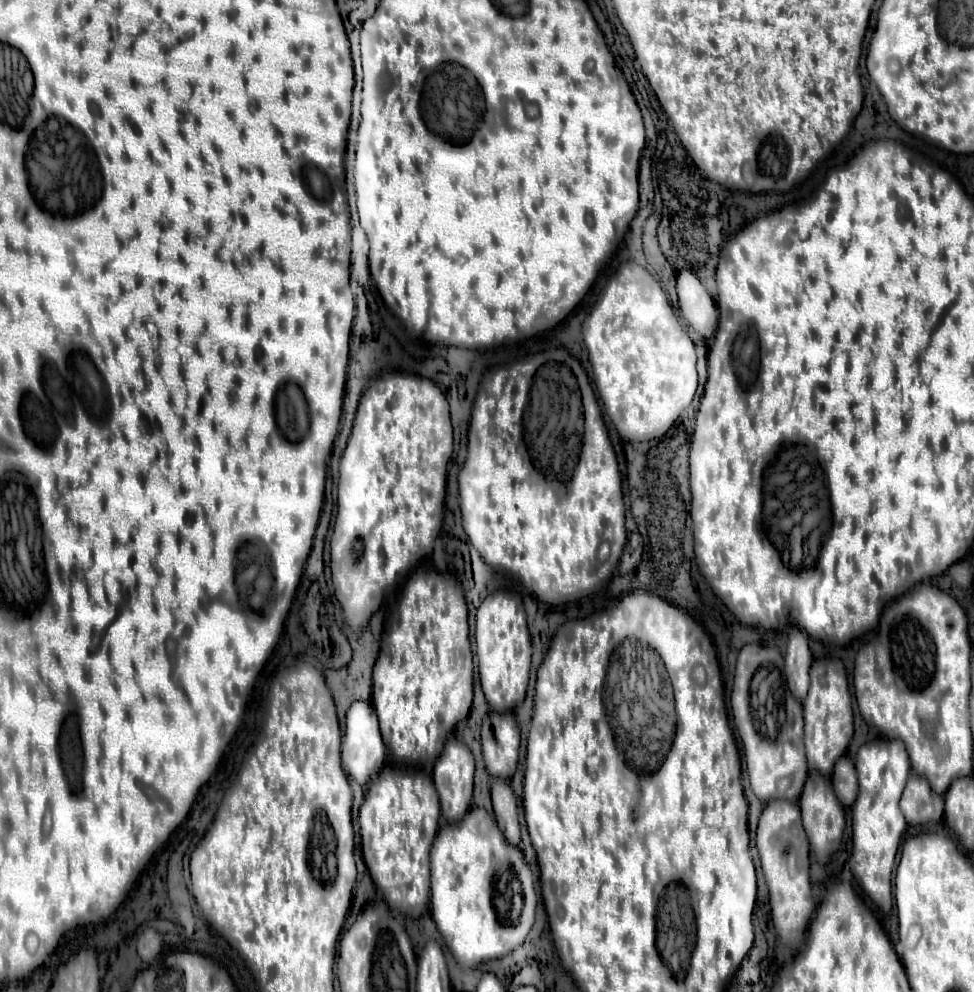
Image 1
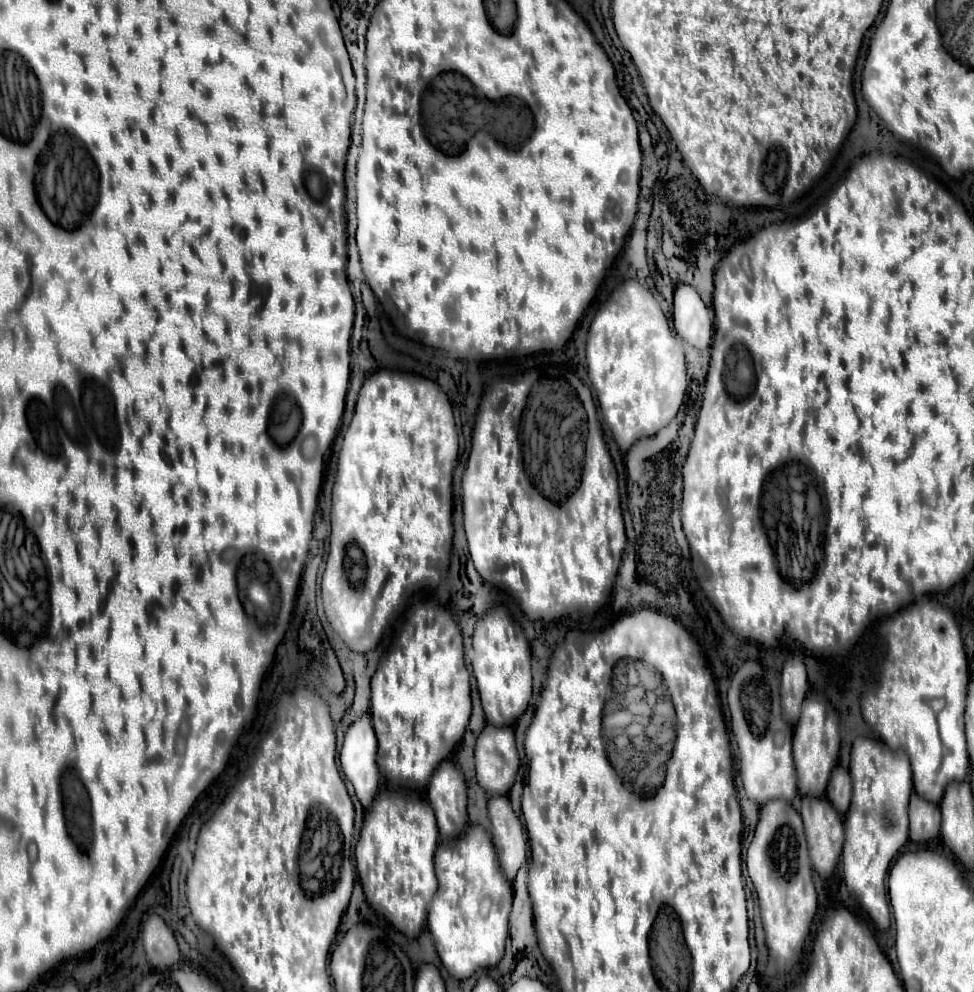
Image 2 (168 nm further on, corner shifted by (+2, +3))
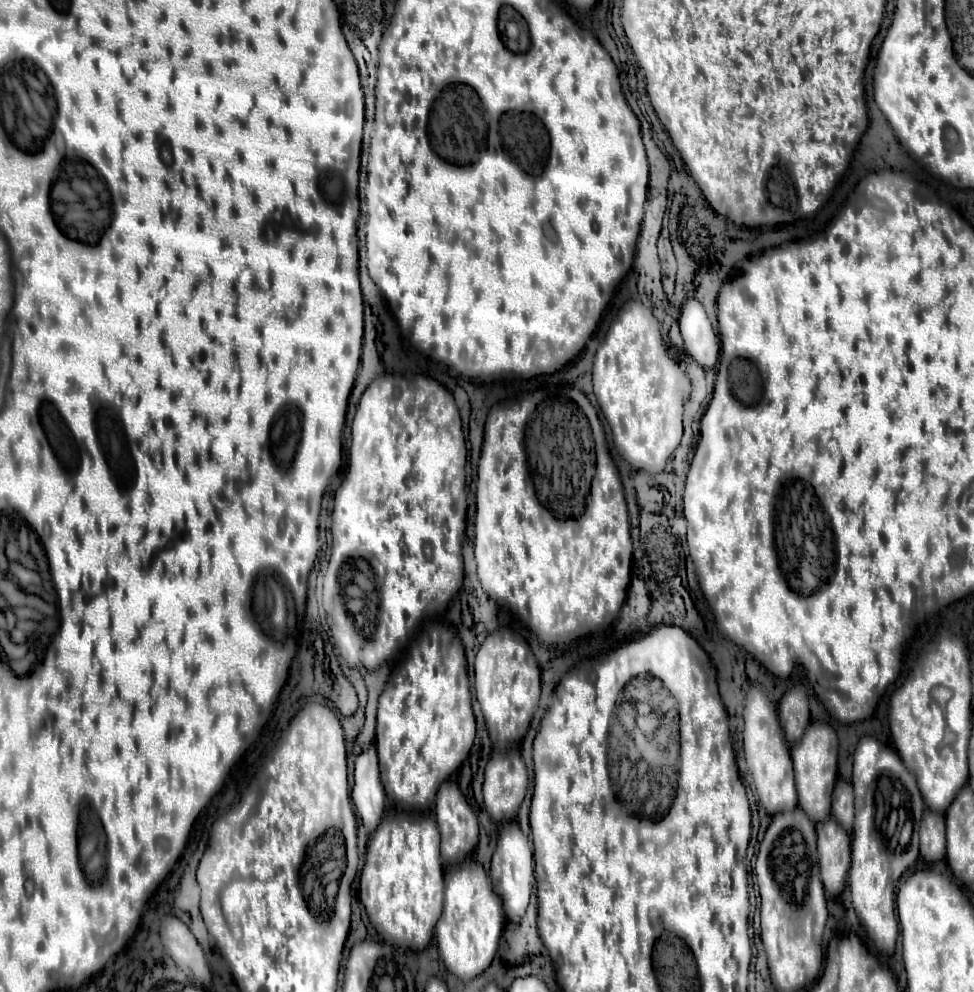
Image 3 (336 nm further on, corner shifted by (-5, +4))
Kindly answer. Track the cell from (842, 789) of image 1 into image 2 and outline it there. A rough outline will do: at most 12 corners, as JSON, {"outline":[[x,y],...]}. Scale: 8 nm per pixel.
{"outline":[[835,767],[825,795],[845,815],[851,801],[851,777]]}

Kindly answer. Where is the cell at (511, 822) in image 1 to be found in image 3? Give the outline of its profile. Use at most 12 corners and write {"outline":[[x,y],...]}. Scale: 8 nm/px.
{"outline":[[504,824],[492,890],[506,922],[520,924],[532,890],[530,840]]}

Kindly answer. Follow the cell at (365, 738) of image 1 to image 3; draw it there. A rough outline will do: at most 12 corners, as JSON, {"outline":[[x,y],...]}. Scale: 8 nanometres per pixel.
{"outline":[[370,744],[356,760],[352,802],[372,834],[386,794]]}

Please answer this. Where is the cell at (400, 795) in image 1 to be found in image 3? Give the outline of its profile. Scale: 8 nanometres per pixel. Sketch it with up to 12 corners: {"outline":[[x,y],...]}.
{"outline":[[386,814],[360,900],[390,944],[422,952],[442,914],[432,818]]}

